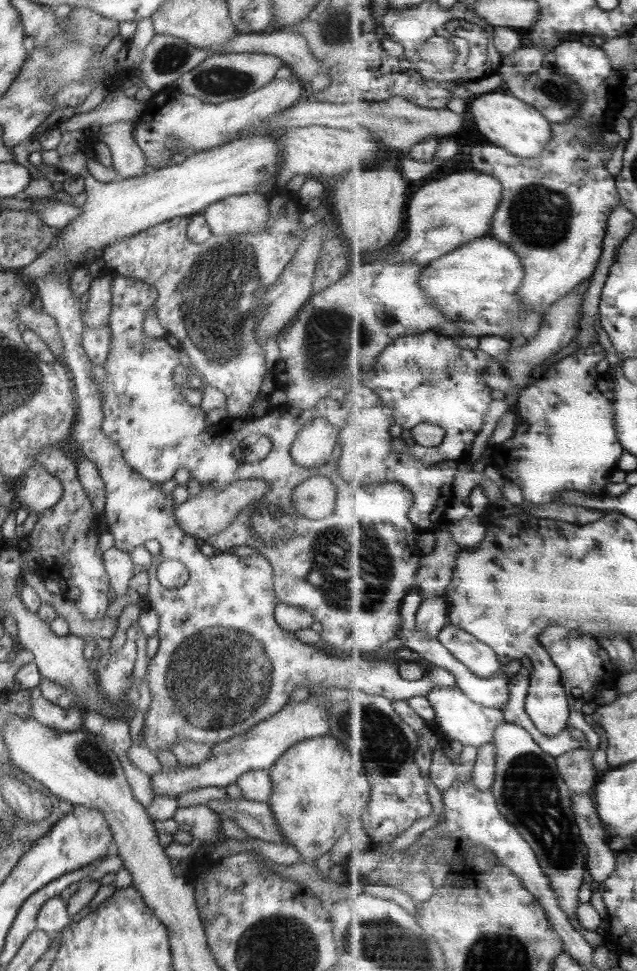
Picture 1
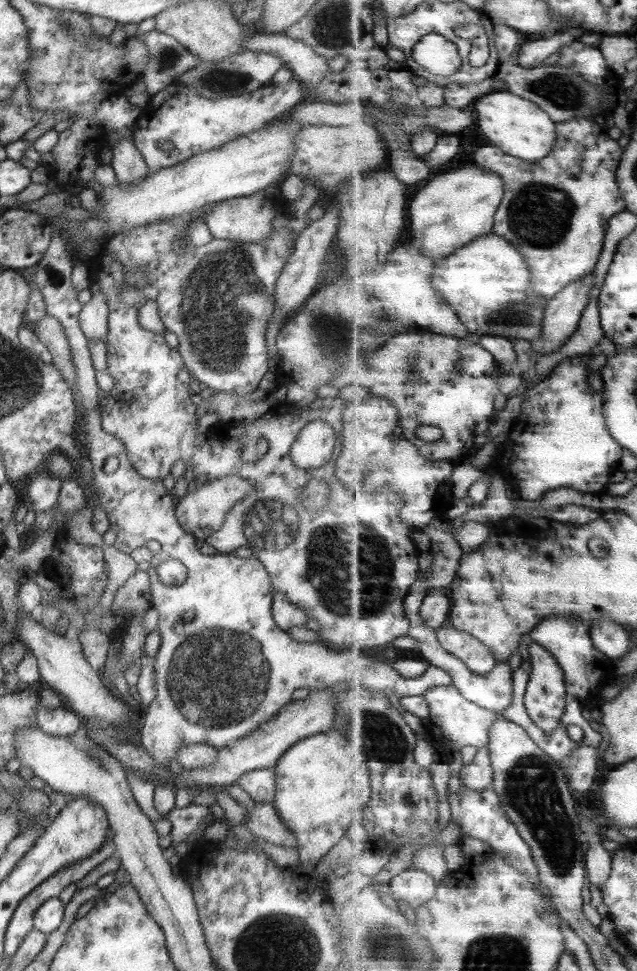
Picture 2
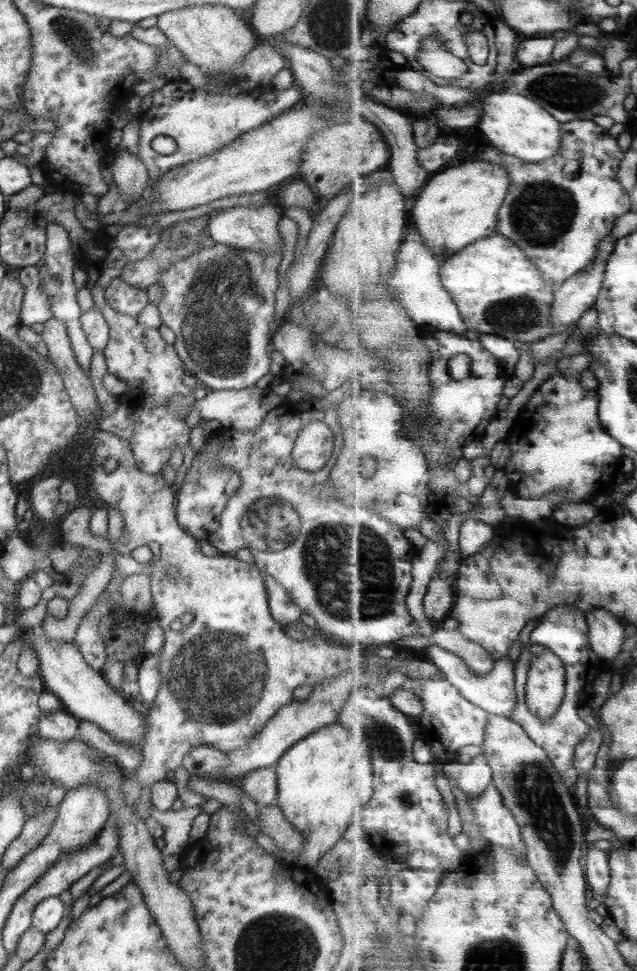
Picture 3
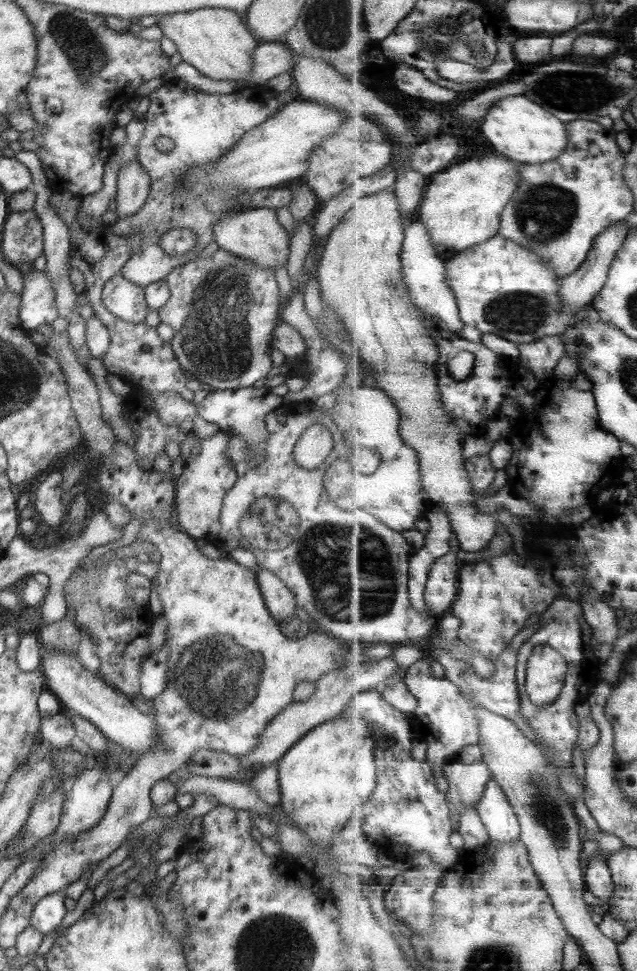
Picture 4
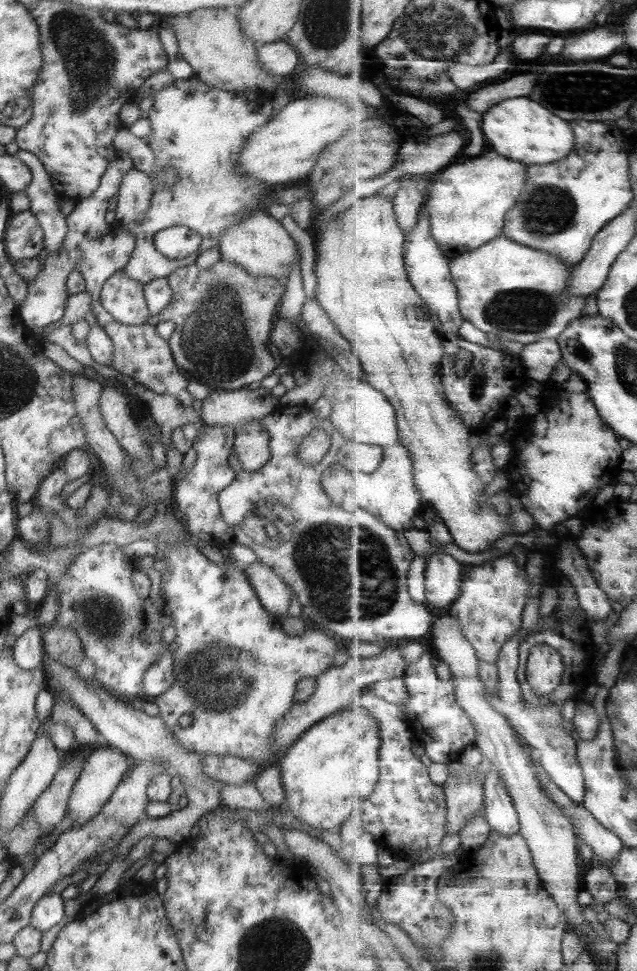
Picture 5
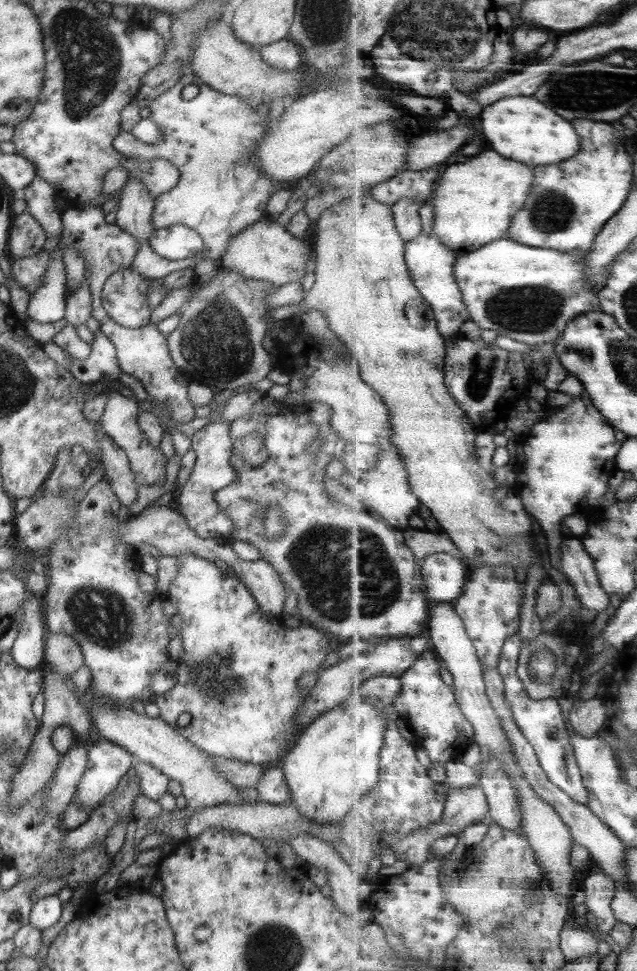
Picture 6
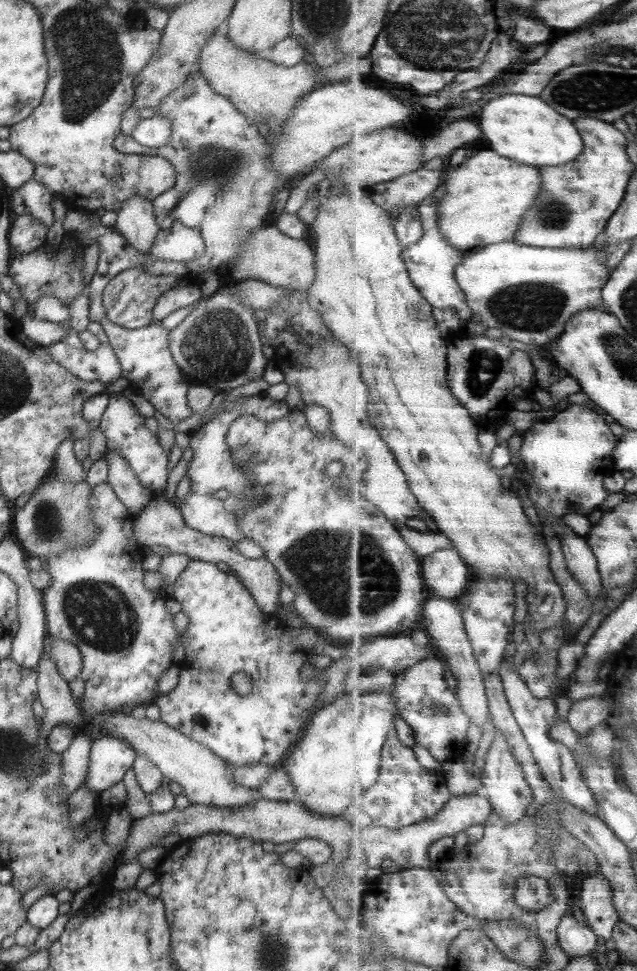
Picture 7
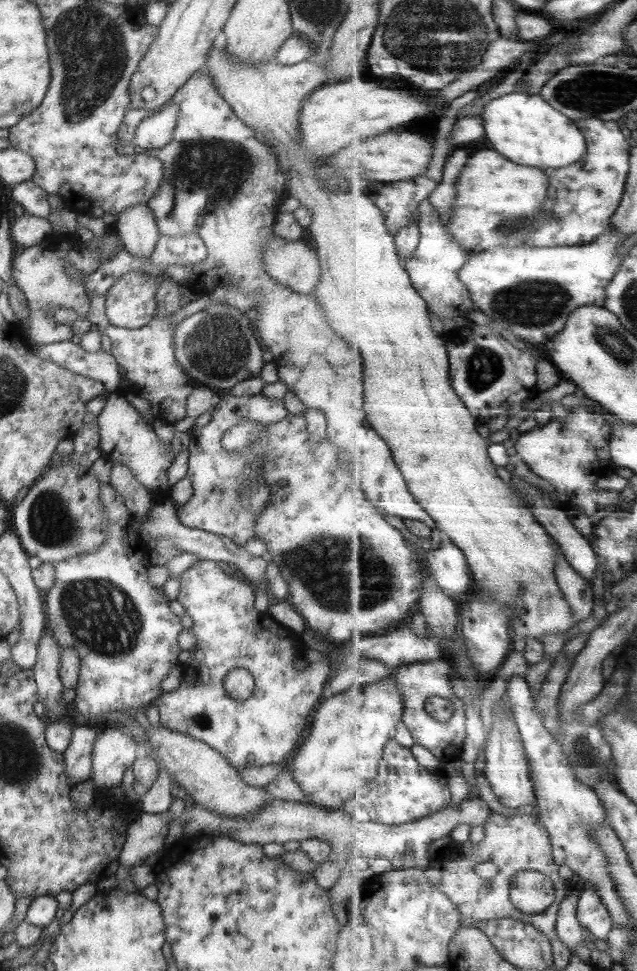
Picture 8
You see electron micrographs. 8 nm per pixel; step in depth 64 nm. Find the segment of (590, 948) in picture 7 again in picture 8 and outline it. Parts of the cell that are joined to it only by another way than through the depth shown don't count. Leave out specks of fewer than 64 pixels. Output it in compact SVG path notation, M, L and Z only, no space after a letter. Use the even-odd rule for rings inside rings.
M569 895L559 906L557 928L559 938L569 946L569 948L579 948L585 946L587 941L585 935L593 936L589 930L585 930L581 921L578 919L579 897Z

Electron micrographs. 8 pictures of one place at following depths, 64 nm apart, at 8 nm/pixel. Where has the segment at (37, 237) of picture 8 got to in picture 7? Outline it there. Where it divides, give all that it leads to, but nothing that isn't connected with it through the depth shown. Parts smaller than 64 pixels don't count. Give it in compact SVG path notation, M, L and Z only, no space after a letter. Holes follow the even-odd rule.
M28 213L14 216L8 234L9 244L13 252L31 252L45 239L47 227L32 218Z

